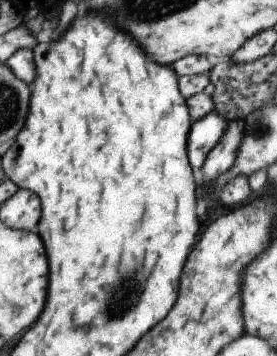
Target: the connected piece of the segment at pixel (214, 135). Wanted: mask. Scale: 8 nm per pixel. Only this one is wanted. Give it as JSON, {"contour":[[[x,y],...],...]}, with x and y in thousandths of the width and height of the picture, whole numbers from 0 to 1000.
{"contour":[[[776,306],[736,331],[697,340],[675,393],[675,433],[682,458],[697,466],[697,486],[711,494],[711,517],[726,520],[722,486],[755,427],[801,393],[823,360],[823,340]]]}

